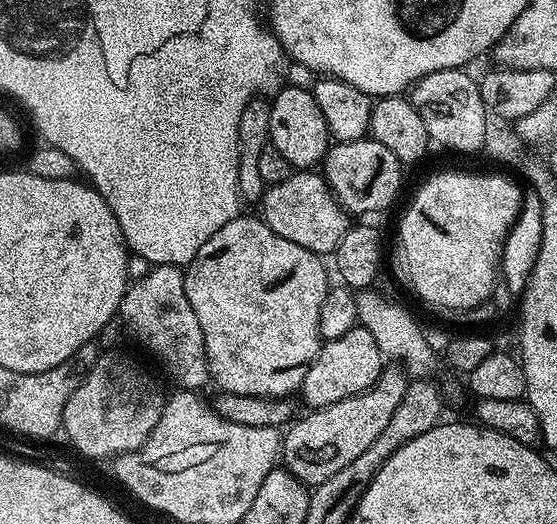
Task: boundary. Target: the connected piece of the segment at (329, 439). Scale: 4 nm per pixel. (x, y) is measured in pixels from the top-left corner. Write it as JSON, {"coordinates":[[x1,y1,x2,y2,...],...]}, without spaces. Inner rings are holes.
{"coordinates":[[387,366,372,388,353,394,353,398,341,398,341,402,333,402,324,408,312,408,306,413,308,416,300,415,282,433,282,467,308,486,333,478,337,470,345,470,353,458,365,454,365,450,377,442,381,430,385,430,389,418,397,411,401,398,405,398,408,387,408,373,402,367]]}

